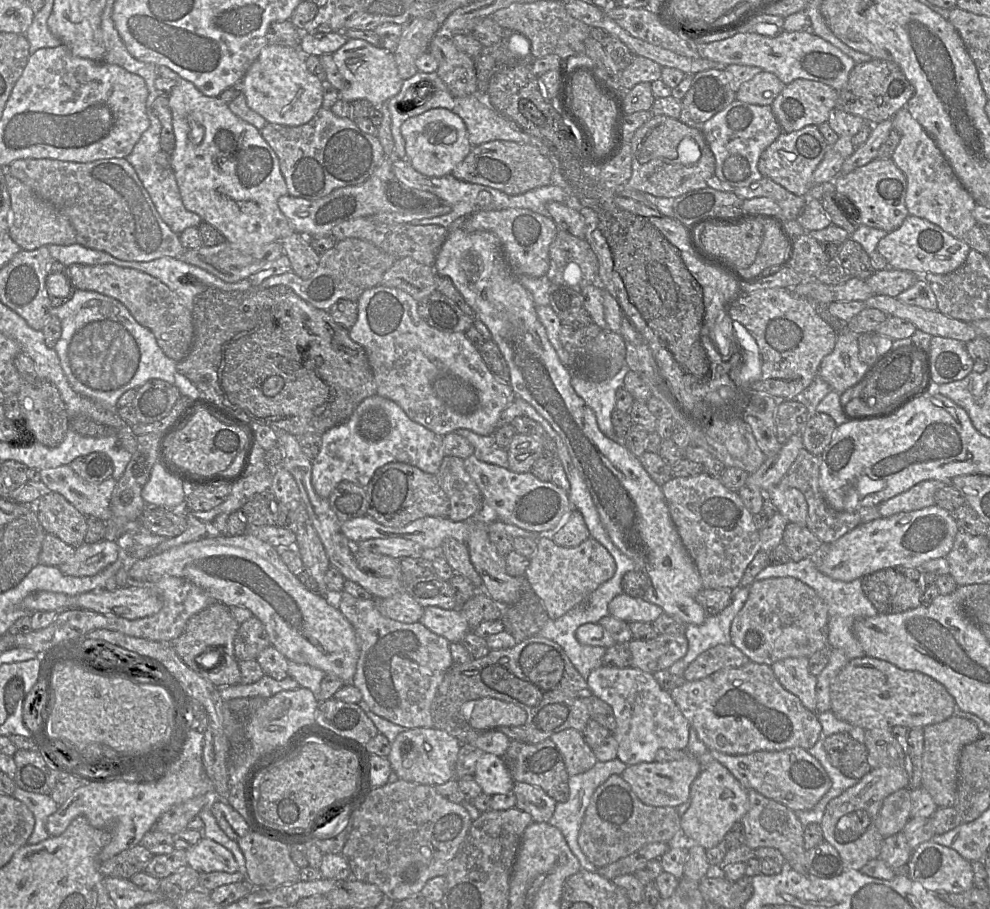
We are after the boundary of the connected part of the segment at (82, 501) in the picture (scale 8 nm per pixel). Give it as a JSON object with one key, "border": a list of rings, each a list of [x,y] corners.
{"border":[[[63,465],[57,468],[46,468],[40,470],[41,481],[44,484],[44,491],[54,491],[61,494],[69,501],[78,511],[86,517],[95,517],[102,520],[107,526],[107,538],[118,541],[127,531],[139,531],[140,522],[128,521],[125,518],[115,517],[110,508],[110,500],[117,486],[114,478],[110,477],[105,481],[94,484],[83,480],[78,476],[70,465]]]}

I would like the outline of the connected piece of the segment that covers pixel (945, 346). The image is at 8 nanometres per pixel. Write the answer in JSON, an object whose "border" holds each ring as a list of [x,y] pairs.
{"border":[[[932,336],[928,350],[935,384],[961,380],[972,371],[974,361],[968,355],[965,343],[959,340]]]}

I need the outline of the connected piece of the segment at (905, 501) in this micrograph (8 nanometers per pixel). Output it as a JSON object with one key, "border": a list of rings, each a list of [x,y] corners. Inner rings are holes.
{"border":[[[924,480],[910,489],[878,504],[882,517],[889,517],[901,512],[919,510],[935,505],[935,492],[949,482]]]}

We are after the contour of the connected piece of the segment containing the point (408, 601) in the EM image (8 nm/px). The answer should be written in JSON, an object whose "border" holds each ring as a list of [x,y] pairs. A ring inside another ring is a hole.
{"border":[[[405,591],[376,600],[377,608],[383,616],[403,623],[418,622],[424,613],[424,607]]]}

